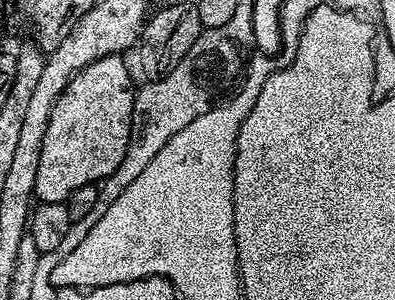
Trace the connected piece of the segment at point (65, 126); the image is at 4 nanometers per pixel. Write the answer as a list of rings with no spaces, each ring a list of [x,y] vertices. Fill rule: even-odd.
[[[120,55],[103,57],[85,69],[79,69],[69,79],[59,99],[53,103],[50,119],[46,123],[46,139],[42,139],[42,159],[38,159],[38,179],[34,179],[34,197],[37,202],[64,203],[78,187],[105,181],[116,170],[118,163],[122,163],[130,143],[132,108],[137,91],[137,86],[132,85],[132,73],[124,60]]]

